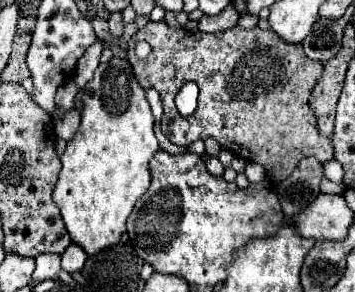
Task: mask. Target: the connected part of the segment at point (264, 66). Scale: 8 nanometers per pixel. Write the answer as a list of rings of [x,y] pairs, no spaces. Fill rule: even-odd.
[[[148,21],[142,29],[136,31],[136,35],[132,35],[128,43],[128,61],[134,69],[134,77],[138,79],[138,83],[144,89],[156,89],[160,93],[162,105],[164,105],[162,131],[174,145],[188,147],[190,143],[198,139],[204,141],[208,137],[214,137],[224,149],[232,151],[234,155],[262,165],[276,183],[290,177],[290,173],[296,169],[302,157],[316,157],[322,163],[334,159],[332,137],[320,135],[316,113],[310,109],[310,103],[308,103],[310,93],[316,81],[320,79],[324,67],[322,63],[308,59],[300,43],[298,45],[286,43],[272,29],[262,31],[260,27],[254,27],[246,31],[242,27],[234,27],[234,29],[212,35],[212,33],[202,33],[202,31],[188,33],[182,27],[166,25],[166,21],[158,21],[158,23]],[[140,39],[148,41],[152,47],[152,53],[146,59],[138,59],[134,55],[134,45]],[[188,81],[194,81],[200,92],[198,107],[194,115],[184,117],[178,113],[174,105],[174,97]]]

